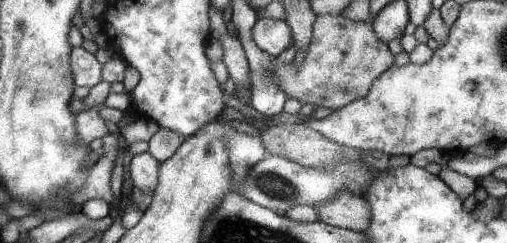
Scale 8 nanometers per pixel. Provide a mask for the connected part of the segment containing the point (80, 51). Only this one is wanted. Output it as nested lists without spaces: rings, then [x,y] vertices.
[[[74,47],[72,51],[73,81],[77,87],[95,87],[103,81],[103,65],[93,53],[83,47]]]

